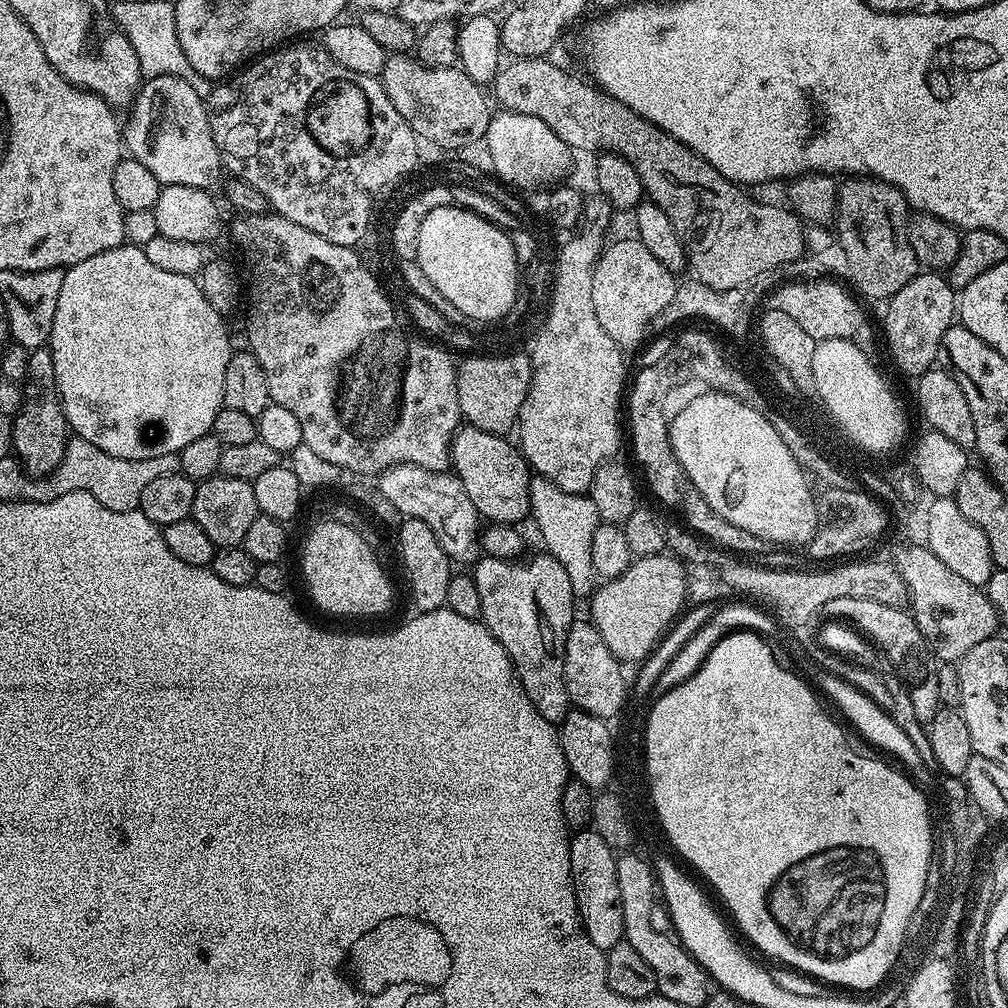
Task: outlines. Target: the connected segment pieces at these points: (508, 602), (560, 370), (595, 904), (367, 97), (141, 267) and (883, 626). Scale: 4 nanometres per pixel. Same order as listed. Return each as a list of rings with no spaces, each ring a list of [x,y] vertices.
[[[547,554],[530,556],[519,560],[503,560],[481,555],[475,561],[476,569],[471,569],[470,575],[474,578],[474,586],[478,586],[478,595],[482,601],[480,620],[484,627],[490,630],[490,634],[494,634],[494,638],[506,650],[516,677],[526,690],[526,698],[534,702],[534,710],[538,710],[538,714],[542,714],[542,718],[546,718],[553,726],[559,726],[570,711],[564,677],[564,647],[574,619],[574,597],[570,578],[567,577],[565,568],[558,563],[558,558]]]
[[[560,282],[560,284],[556,284],[556,308],[552,308],[552,320],[548,320],[548,328],[544,328],[544,336],[540,336],[540,344],[536,344],[536,361],[532,363],[532,381],[526,398],[522,402],[518,422],[518,433],[520,432],[518,447],[524,453],[524,458],[528,461],[528,467],[535,475],[541,476],[543,480],[554,482],[554,486],[558,486],[570,494],[578,494],[579,492],[587,493],[591,489],[594,474],[605,462],[611,461],[615,457],[612,455],[620,448],[622,401],[626,396],[626,380],[624,384],[624,359],[626,359],[626,356],[622,349],[616,345],[614,338],[610,338],[610,334],[606,334],[606,330],[602,330],[602,326],[598,323],[598,314],[594,314],[593,303],[571,306],[566,304],[564,298],[566,296],[562,292],[562,282]]]
[[[580,830],[570,839],[570,874],[576,891],[580,921],[594,946],[602,949],[618,946],[624,940],[622,894],[618,894],[617,853],[594,830]]]
[[[292,42],[287,46],[281,46],[249,63],[243,70],[227,77],[223,82],[217,83],[212,93],[206,97],[208,106],[208,121],[210,130],[214,134],[214,142],[220,151],[220,159],[223,167],[232,171],[231,175],[237,180],[250,182],[254,190],[258,190],[268,199],[269,209],[277,216],[290,218],[290,222],[298,222],[298,226],[306,226],[306,230],[314,230],[314,234],[322,234],[326,242],[331,240],[340,243],[352,243],[360,236],[367,224],[367,216],[364,211],[370,207],[375,190],[384,185],[393,177],[400,176],[401,172],[407,172],[411,168],[413,160],[413,147],[418,141],[416,131],[409,126],[406,118],[394,110],[394,102],[386,94],[383,84],[375,76],[366,74],[354,74],[354,70],[346,70],[322,46],[316,48],[312,44],[300,44],[304,42]]]
[[[125,242],[118,248],[94,254],[94,258],[86,258],[86,262],[78,262],[67,269],[62,278],[62,290],[58,294],[58,310],[54,310],[50,347],[60,401],[69,429],[75,435],[86,438],[86,442],[94,442],[98,450],[114,454],[114,458],[150,458],[153,462],[158,458],[158,454],[180,453],[186,446],[190,446],[190,442],[194,442],[194,438],[209,435],[214,426],[214,418],[224,407],[226,366],[234,351],[234,345],[228,341],[228,328],[224,325],[224,320],[222,313],[214,310],[210,302],[206,302],[206,294],[202,294],[199,283],[193,277],[169,274],[159,266],[154,266],[150,258],[146,258],[143,247],[134,244]]]
[[[834,598],[834,602],[826,602],[826,606],[822,606],[819,612],[844,612],[844,616],[852,616],[860,628],[868,628],[868,632],[872,632],[872,636],[876,636],[876,640],[888,648],[888,656],[892,656],[897,677],[908,676],[908,680],[912,680],[912,700],[916,700],[916,712],[924,716],[924,725],[928,725],[942,707],[938,698],[938,664],[922,630],[918,630],[911,611],[882,606],[882,602],[870,602],[870,598]]]

